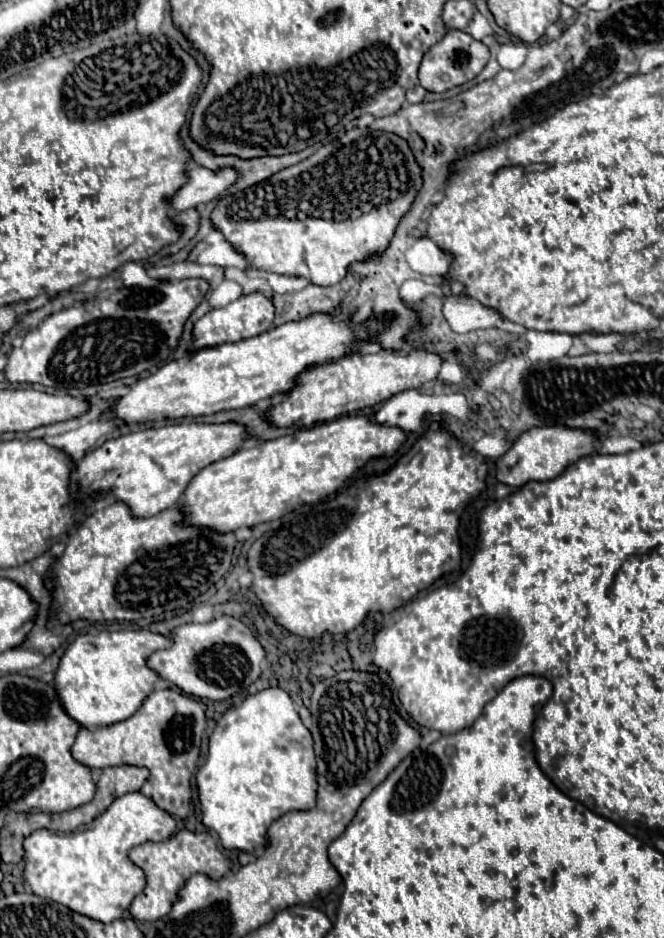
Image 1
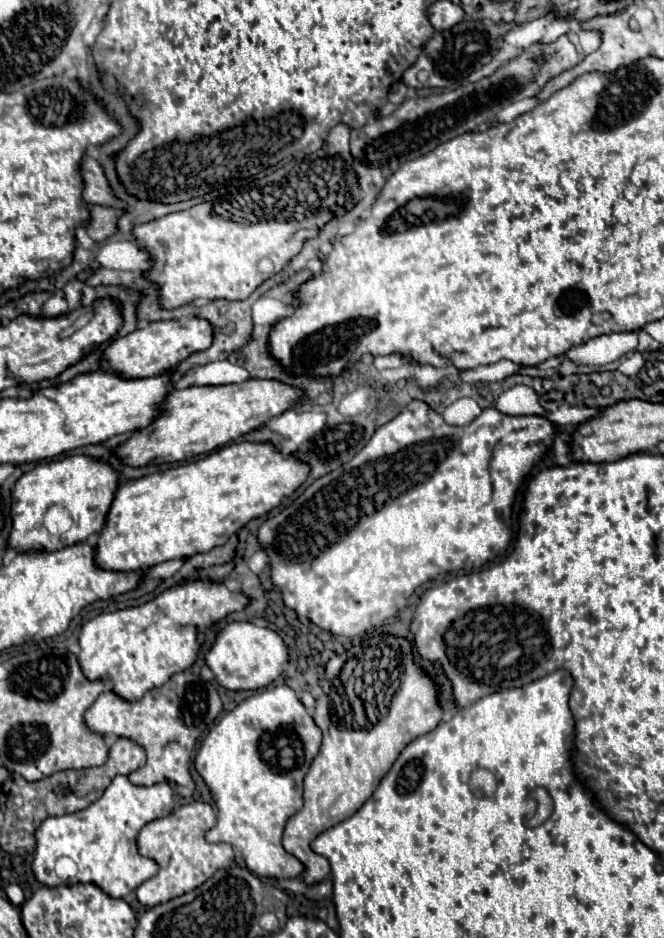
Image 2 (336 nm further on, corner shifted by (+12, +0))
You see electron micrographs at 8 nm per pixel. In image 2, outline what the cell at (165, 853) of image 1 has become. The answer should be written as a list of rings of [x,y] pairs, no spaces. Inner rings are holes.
[[[192,801],[172,811],[168,817],[150,821],[138,835],[138,849],[144,857],[154,859],[160,871],[144,881],[136,895],[146,907],[160,905],[174,897],[180,897],[196,887],[200,887],[218,869],[226,869],[234,863],[234,849],[228,843],[206,843],[204,833],[216,823],[216,809],[204,801]]]

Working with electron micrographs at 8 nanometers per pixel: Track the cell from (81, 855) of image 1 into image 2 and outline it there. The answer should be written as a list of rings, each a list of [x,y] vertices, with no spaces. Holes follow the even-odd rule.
[[[116,775],[106,787],[104,795],[90,807],[78,813],[48,817],[36,831],[36,853],[32,871],[42,885],[56,887],[62,879],[54,873],[58,857],[66,855],[78,865],[76,883],[96,883],[110,897],[126,897],[140,883],[158,873],[156,861],[138,853],[136,837],[140,829],[160,817],[172,813],[174,791],[168,783],[156,783],[150,787],[138,787],[128,781],[126,775]]]

